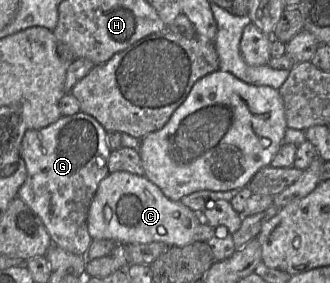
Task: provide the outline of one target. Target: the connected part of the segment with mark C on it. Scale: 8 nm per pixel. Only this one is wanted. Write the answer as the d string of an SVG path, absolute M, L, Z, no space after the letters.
M128 172L109 173L100 182L89 208L87 223L93 240L109 239L123 245L162 242L169 247L182 247L195 242L195 232L201 224L193 210L180 201L168 199L160 188L145 176Z

